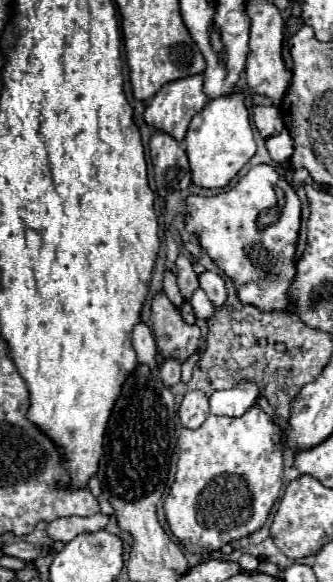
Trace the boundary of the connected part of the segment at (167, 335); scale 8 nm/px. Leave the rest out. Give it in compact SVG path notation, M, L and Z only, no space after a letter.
M165 294L153 298L151 322L153 322L155 342L163 358L175 356L179 360L185 360L203 344L199 326L185 324L181 320L179 310L169 302Z

